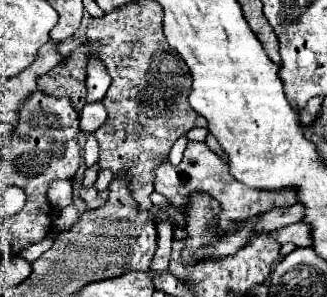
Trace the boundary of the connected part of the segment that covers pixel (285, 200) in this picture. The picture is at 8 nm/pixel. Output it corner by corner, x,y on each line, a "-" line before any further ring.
188,141
186,151
184,151
184,159
180,165
172,165
168,159
158,161
158,165
154,167
154,189
158,193
162,193
168,201
172,201
176,207
186,203
186,197
190,193
208,193
214,199
218,199
222,203
222,213
218,215
218,223
216,223
216,231
228,231
234,223
250,219
250,217
258,217
274,207
288,207
298,203
298,191
296,189
250,189
248,185
242,185
240,181
234,181
234,177
230,177
230,169
228,169
228,161
220,159
216,153
212,153
208,149
208,145
204,141

